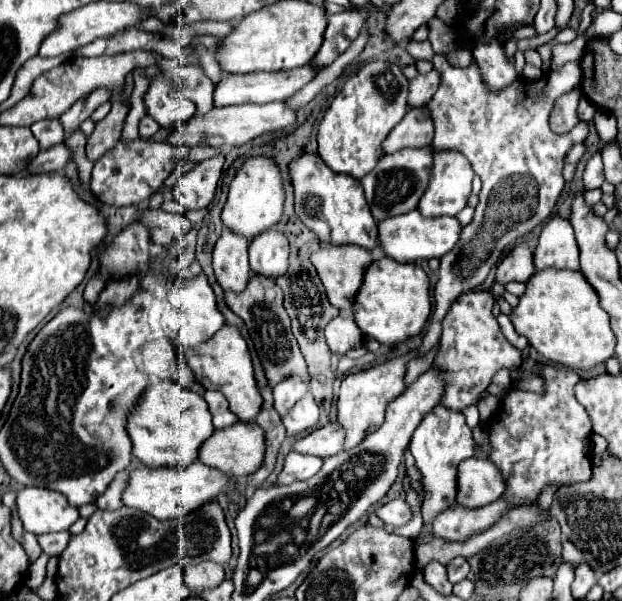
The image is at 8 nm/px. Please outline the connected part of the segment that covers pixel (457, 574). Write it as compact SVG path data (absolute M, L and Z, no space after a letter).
M455 557L455 559L451 559L447 563L447 577L449 577L449 581L453 585L463 581L467 577L467 573L469 573L469 565L467 565L467 561L463 557Z

